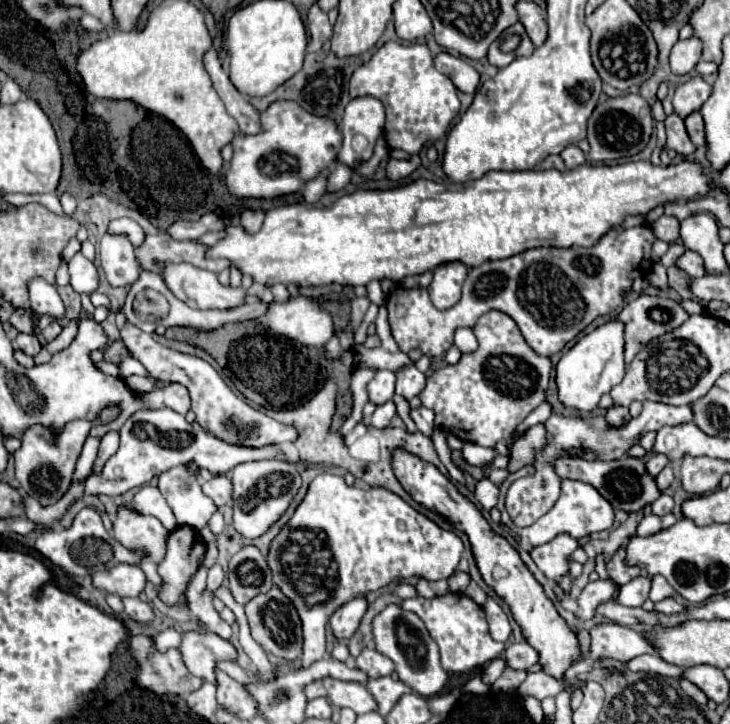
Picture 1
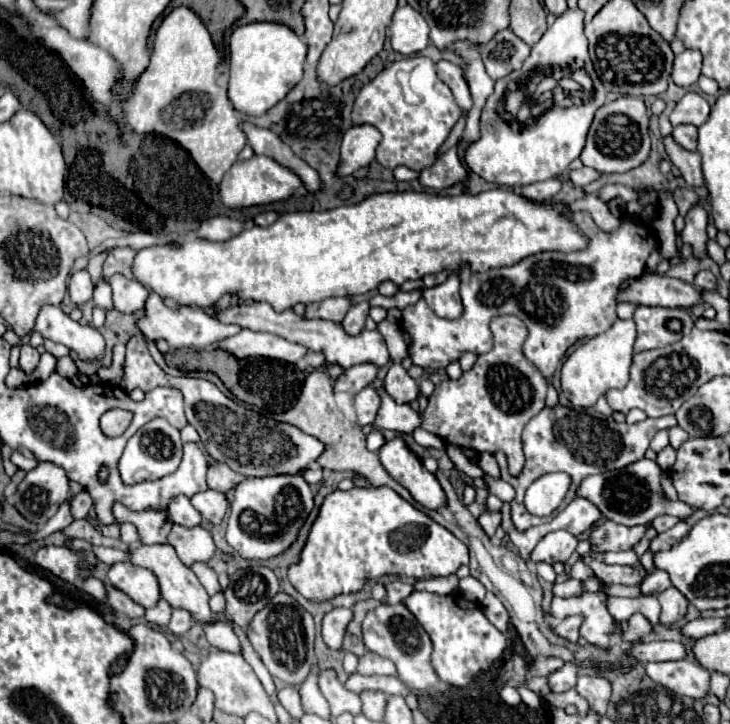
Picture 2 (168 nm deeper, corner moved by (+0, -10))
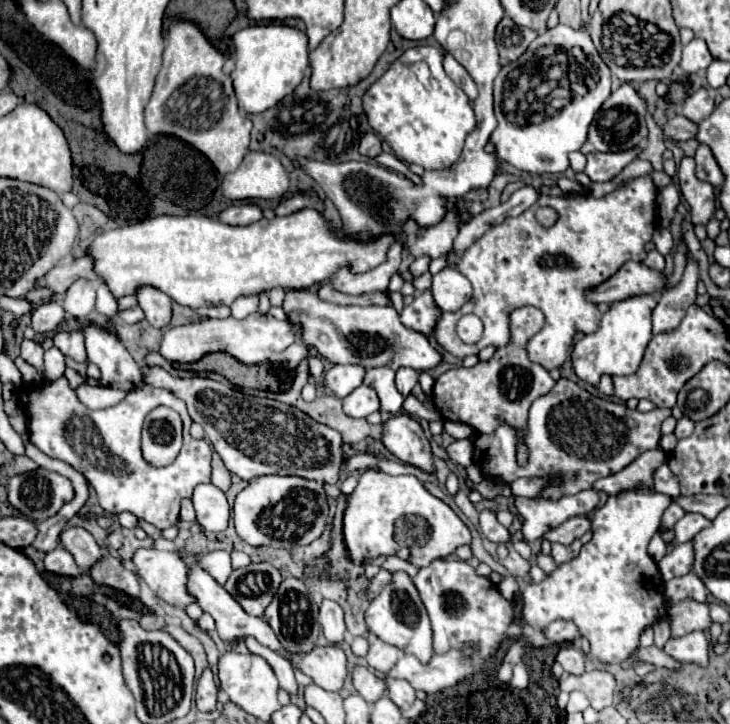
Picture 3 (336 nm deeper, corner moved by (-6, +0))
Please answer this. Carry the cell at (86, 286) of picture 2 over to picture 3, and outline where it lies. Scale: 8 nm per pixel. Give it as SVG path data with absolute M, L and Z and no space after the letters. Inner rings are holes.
M85 278L75 280L65 294L63 308L75 318L85 318L95 308L95 282Z

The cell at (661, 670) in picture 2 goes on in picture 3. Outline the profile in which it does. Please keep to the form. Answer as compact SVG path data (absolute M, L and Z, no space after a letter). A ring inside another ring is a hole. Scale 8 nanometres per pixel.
M649 646L649 648L639 648L637 652L637 658L643 660L643 662L649 662L657 668L667 668L667 670L673 670L673 672L679 672L683 668L681 662L677 662L675 658L671 658L669 654L665 654L661 648L657 646Z

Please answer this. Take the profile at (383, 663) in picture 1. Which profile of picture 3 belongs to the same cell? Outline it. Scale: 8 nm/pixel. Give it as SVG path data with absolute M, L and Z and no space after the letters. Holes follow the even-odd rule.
M375 640L375 642L371 642L369 652L367 652L365 658L367 658L367 664L369 664L373 670L387 674L387 672L397 664L397 660L401 658L401 654L403 654L403 652L401 652L399 648L391 646L391 644L383 642L383 640Z

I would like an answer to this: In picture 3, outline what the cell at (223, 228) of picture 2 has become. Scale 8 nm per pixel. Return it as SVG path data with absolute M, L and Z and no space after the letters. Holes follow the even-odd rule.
M243 204L243 206L229 206L219 214L219 220L223 224L231 224L231 226L243 226L243 224L253 224L257 220L261 220L263 214L257 206L253 204Z

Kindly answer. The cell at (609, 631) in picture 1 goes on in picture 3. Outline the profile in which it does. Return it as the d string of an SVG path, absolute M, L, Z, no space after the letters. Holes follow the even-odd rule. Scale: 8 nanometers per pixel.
M691 632L679 638L669 638L665 644L665 652L679 662L685 662L685 664L697 662L705 666L709 656L709 642L703 632Z

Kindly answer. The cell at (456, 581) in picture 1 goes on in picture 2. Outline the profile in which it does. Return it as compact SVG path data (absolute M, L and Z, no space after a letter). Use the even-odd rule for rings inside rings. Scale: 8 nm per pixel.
M455 574L449 577L437 577L416 581L414 586L417 591L428 591L441 595L458 592L459 579Z

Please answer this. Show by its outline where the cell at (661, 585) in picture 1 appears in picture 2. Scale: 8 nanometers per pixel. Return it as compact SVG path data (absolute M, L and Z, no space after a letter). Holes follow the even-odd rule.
M675 586L667 588L665 592L659 592L657 600L661 604L661 616L659 616L661 624L671 626L671 624L675 624L675 622L685 618L689 602L687 602L687 598Z

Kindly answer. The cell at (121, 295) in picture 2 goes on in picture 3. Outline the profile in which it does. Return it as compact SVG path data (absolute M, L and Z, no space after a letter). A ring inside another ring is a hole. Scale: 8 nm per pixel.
M139 286L135 292L139 308L145 312L145 320L155 328L163 328L171 320L171 298L153 286Z

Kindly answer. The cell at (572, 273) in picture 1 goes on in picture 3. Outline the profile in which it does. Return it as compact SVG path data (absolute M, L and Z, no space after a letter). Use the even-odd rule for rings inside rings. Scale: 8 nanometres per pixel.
M645 176L631 180L627 186L621 186L619 190L615 190L603 198L593 198L589 194L579 194L575 198L541 194L541 198L531 208L527 208L521 216L507 218L503 224L497 224L491 230L487 230L469 250L465 250L465 254L459 260L461 274L469 274L469 282L473 286L473 296L457 312L441 312L441 318L437 320L437 326L433 330L437 344L445 352L449 352L461 360L465 356L477 354L485 346L495 346L495 348L505 346L509 340L509 312L515 308L521 308L521 306L535 306L545 314L545 326L527 342L527 354L533 362L541 364L547 372L551 372L553 368L559 368L571 350L573 336L577 332L591 334L599 328L603 314L597 304L593 304L585 298L587 290L593 290L595 286L603 284L625 262L629 262L629 260L643 262L643 258L647 256L643 246L653 238L653 232L657 230L655 198L657 198L657 188ZM543 206L557 210L559 216L553 226L541 226L537 222L535 212ZM463 314L479 316L485 326L483 338L473 346L465 344L455 332L455 326Z

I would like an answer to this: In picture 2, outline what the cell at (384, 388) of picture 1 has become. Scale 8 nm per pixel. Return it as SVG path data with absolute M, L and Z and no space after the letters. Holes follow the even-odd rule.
M367 386L363 388L357 396L355 396L355 412L357 412L357 424L365 426L365 424L373 424L375 416L377 416L377 408L381 406L381 400L377 396L377 392Z

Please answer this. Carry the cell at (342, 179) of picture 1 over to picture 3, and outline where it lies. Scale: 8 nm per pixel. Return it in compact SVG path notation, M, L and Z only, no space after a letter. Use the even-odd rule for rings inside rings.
M383 152L379 156L377 156L375 160L381 165L387 167L388 169L394 170L398 173L405 175L416 185L421 186L422 178L416 174L413 174L409 170L408 165L405 162L399 160L395 155Z

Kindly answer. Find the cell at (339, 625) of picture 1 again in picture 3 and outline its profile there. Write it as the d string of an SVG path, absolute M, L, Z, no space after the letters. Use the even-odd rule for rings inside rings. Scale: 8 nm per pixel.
M323 600L321 602L321 614L319 614L321 628L325 632L325 638L331 644L339 644L345 638L345 622L343 622L343 608L337 602Z

